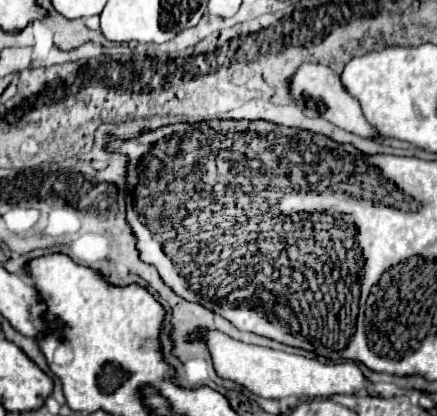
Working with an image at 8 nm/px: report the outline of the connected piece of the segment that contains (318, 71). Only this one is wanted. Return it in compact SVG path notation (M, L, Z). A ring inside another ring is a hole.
M306 64L298 68L298 74L294 74L292 78L292 96L294 100L304 108L304 112L308 116L320 116L332 124L336 124L342 130L348 130L356 136L368 138L368 140L376 140L378 142L378 130L376 126L372 126L364 116L362 116L362 108L360 102L348 94L340 82L340 76L334 74L334 70L330 70L328 66L318 66L318 64Z

